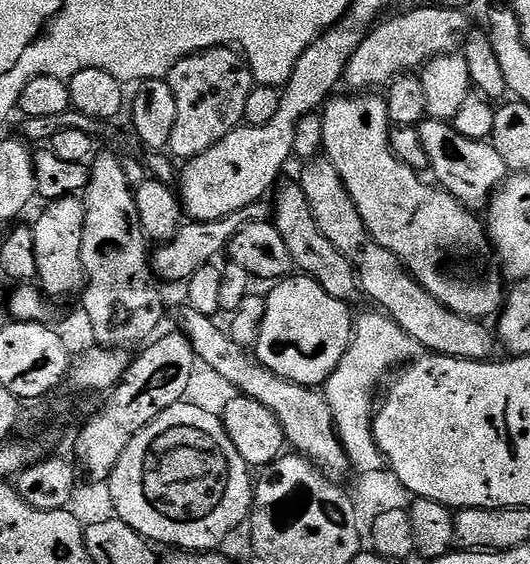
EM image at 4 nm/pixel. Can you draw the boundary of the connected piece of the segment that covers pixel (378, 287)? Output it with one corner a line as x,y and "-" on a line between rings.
326,159
308,160
303,165
303,174
297,177
297,183
305,191
305,199
309,199
309,211
325,239
345,255
345,259
353,267
355,277
359,281
362,296
372,301
387,316
392,317
417,343
423,345
428,354
440,357
456,357
462,361
491,361
496,356
497,337
486,329
486,324
478,320
462,317
433,299
421,283
407,268
385,247
381,247
369,235
341,175
337,175
337,167

